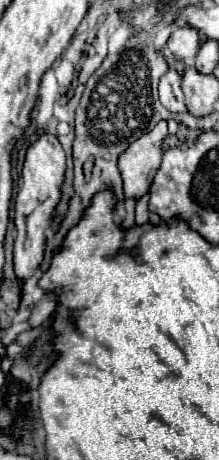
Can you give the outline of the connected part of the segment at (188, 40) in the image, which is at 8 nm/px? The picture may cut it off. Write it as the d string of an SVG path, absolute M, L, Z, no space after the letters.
M175 25L167 47L183 59L193 59L199 51L199 31L191 25Z

